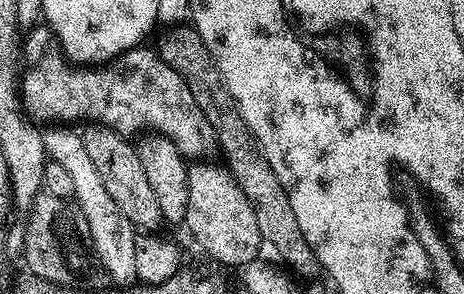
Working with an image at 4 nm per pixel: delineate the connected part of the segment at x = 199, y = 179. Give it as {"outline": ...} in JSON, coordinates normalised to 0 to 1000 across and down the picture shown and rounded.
{"outline":[[[425,548],[409,565],[403,602],[403,724],[397,769],[407,772],[416,813],[485,908],[528,912],[565,864],[567,816],[550,755],[550,711],[532,684],[524,643],[502,612],[491,578],[457,568],[450,548]]]}

